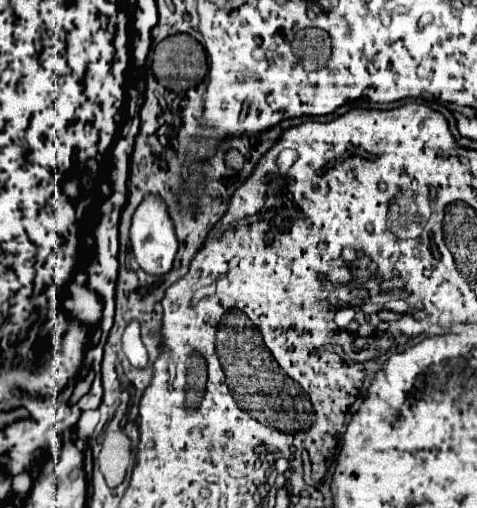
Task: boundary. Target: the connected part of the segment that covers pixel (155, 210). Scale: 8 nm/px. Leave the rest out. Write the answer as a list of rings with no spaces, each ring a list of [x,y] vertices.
[[[148,194],[136,208],[134,218],[132,218],[132,228],[130,228],[130,242],[132,242],[132,252],[140,268],[148,274],[162,276],[172,268],[174,256],[178,252],[178,240],[174,232],[174,222],[168,214],[168,206],[160,196]]]

